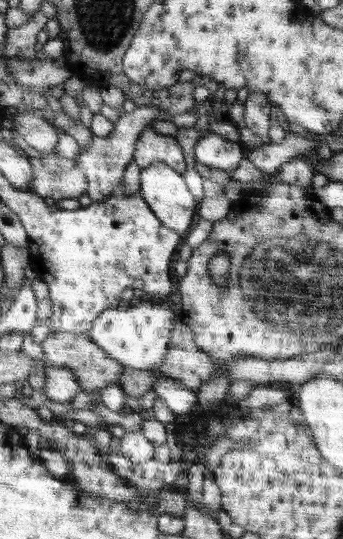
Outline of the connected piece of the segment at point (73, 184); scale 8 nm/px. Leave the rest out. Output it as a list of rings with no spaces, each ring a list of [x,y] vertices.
[[[76,167],[67,171],[53,172],[46,168],[34,170],[28,190],[37,196],[51,197],[56,202],[62,198],[78,198],[87,194],[87,177]]]

